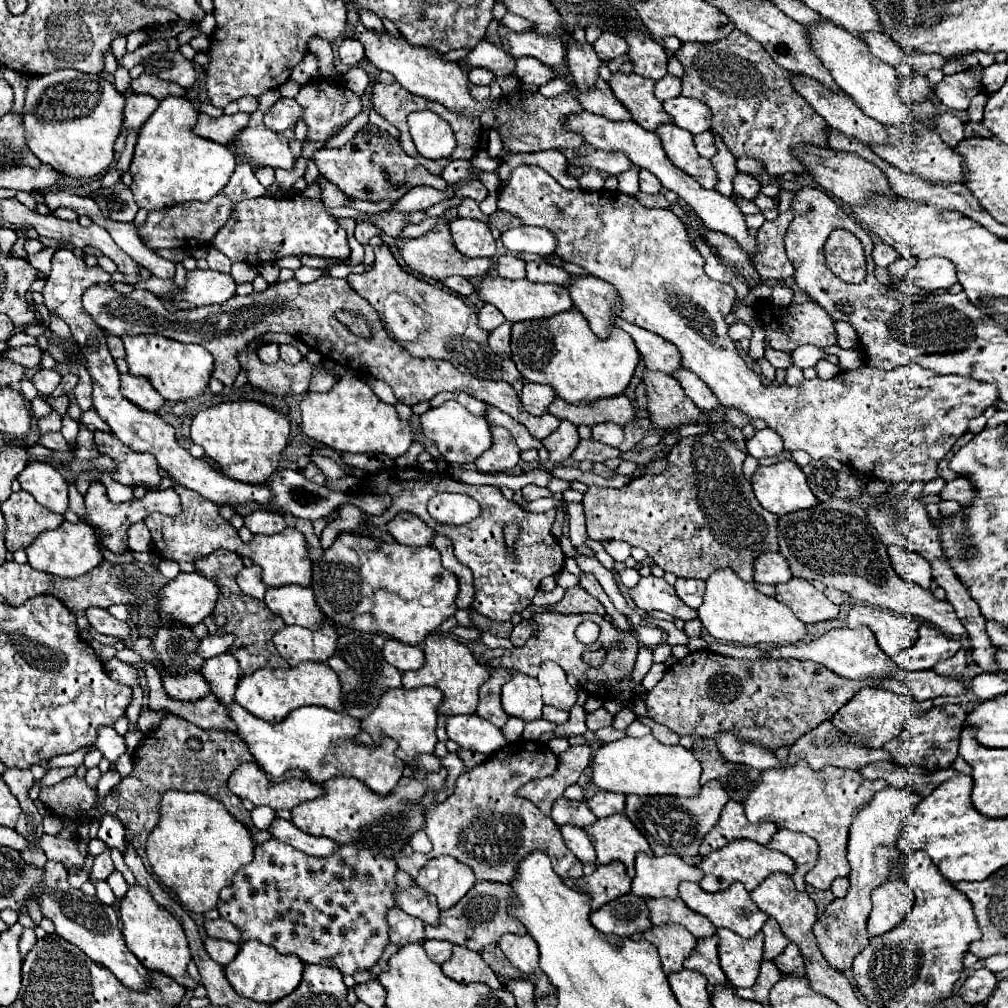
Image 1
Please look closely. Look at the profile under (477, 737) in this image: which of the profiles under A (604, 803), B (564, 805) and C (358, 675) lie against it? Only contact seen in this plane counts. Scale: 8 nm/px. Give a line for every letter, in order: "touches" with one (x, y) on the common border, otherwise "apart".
A: apart
B: apart
C: apart

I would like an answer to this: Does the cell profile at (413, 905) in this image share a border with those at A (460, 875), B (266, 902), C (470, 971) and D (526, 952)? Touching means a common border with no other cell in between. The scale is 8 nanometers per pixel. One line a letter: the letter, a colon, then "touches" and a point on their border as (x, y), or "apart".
A: touches (429, 893)
B: touches (393, 897)
C: apart
D: apart

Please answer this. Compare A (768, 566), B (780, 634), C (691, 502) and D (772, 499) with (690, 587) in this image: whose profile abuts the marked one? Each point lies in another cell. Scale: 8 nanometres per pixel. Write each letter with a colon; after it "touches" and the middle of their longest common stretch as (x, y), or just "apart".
A: apart
B: touches (703, 594)
C: touches (692, 578)
D: apart

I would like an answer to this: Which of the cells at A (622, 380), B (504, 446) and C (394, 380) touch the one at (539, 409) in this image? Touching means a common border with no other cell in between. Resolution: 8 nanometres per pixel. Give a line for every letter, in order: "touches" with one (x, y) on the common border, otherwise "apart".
A: touches (544, 384)
B: apart
C: touches (529, 412)

